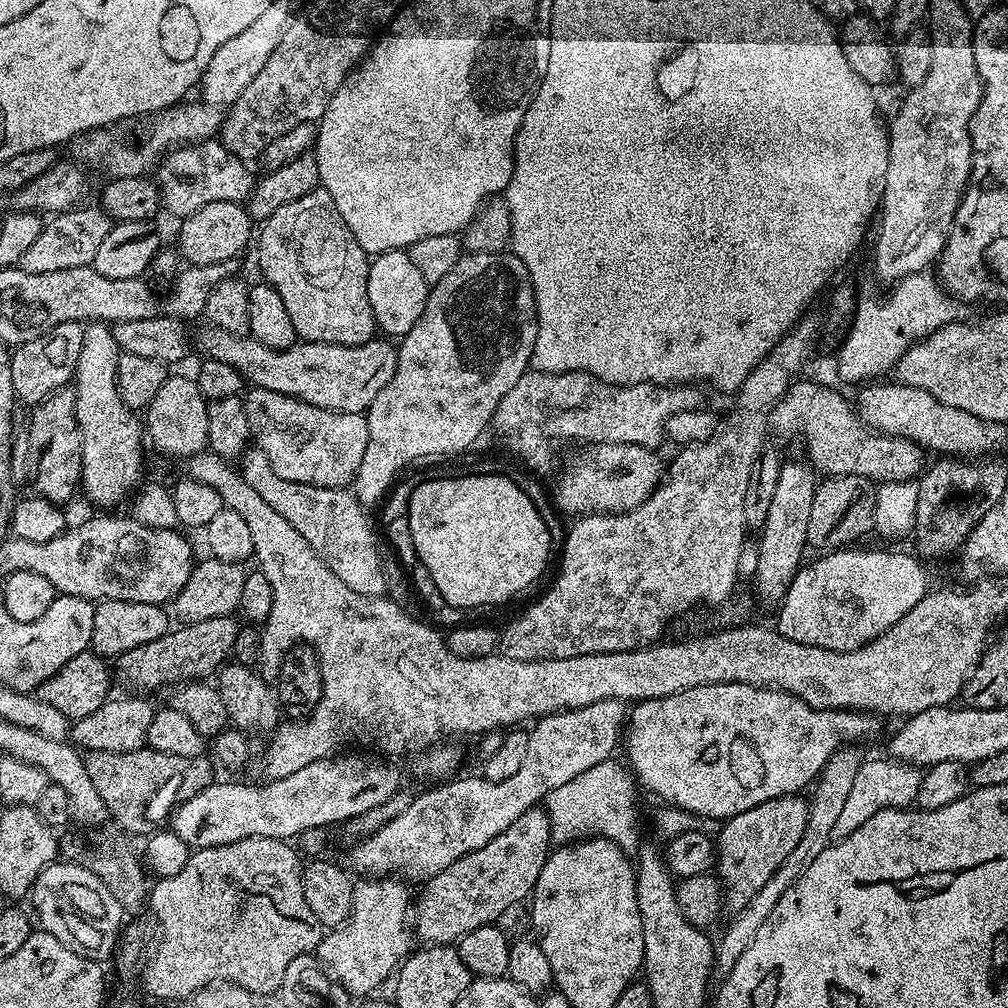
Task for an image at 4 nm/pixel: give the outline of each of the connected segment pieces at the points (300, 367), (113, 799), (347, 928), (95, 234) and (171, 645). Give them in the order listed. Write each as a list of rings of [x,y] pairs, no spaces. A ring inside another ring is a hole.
[[[208,326],[205,329],[200,336],[200,348],[204,351],[205,357],[218,362],[226,362],[228,366],[234,366],[252,388],[274,390],[278,394],[298,398],[310,406],[318,406],[335,412],[364,414],[374,402],[374,398],[378,398],[378,390],[382,390],[382,386],[386,386],[386,382],[390,382],[390,378],[394,378],[397,345],[384,338],[373,338],[370,342],[358,346],[297,342],[289,348],[271,348],[255,340],[251,334],[239,336],[215,326]]]
[[[147,746],[133,752],[88,752],[84,765],[109,817],[116,819],[126,831],[143,834],[155,833],[159,829],[156,827],[163,820],[165,823],[179,804],[194,798],[194,794],[214,780],[214,764],[207,755],[182,758]]]
[[[360,878],[352,886],[352,909],[343,924],[325,931],[315,950],[315,957],[336,983],[347,990],[349,997],[368,998],[379,984],[389,983],[390,977],[404,963],[414,944],[414,932],[410,927],[409,885],[400,878]]]
[[[77,206],[69,211],[53,215],[45,223],[42,234],[22,254],[18,267],[30,274],[50,274],[50,270],[74,270],[86,268],[94,262],[94,253],[102,247],[102,238],[110,234],[114,223],[103,208]]]
[[[230,615],[206,618],[193,624],[184,622],[179,625],[181,628],[173,627],[162,638],[146,642],[146,646],[119,653],[120,668],[124,671],[125,678],[132,683],[131,691],[136,694],[152,694],[148,692],[211,677],[231,657],[228,655],[236,644],[236,619],[235,615]]]

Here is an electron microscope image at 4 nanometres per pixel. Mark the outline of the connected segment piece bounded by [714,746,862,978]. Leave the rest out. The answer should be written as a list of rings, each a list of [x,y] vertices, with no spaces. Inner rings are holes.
[[[842,746],[826,762],[823,772],[814,784],[816,793],[810,796],[806,830],[802,830],[802,838],[798,838],[798,846],[794,846],[794,850],[786,854],[786,862],[782,862],[782,866],[774,870],[774,874],[766,881],[766,886],[762,886],[762,890],[758,890],[758,894],[750,898],[750,902],[741,912],[731,917],[733,920],[729,922],[724,937],[715,941],[714,972],[717,977],[726,977],[730,974],[730,970],[734,970],[734,962],[738,962],[738,958],[742,958],[742,953],[750,950],[750,942],[754,942],[762,922],[766,922],[766,918],[770,918],[770,910],[778,906],[778,898],[782,898],[782,894],[786,894],[786,890],[794,886],[794,882],[806,870],[806,866],[810,866],[810,862],[814,862],[814,858],[818,858],[818,854],[822,854],[822,850],[826,850],[828,845],[833,843],[834,825],[838,823],[840,811],[846,802],[846,794],[850,794],[850,786],[854,784],[854,778],[862,763],[862,756],[859,756],[854,749],[855,747],[852,746]]]

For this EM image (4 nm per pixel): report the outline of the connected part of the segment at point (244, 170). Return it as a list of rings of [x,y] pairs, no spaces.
[[[216,138],[177,148],[174,154],[165,157],[164,163],[158,168],[163,211],[168,211],[175,218],[183,218],[202,210],[202,206],[210,206],[210,202],[239,204],[247,201],[254,183],[254,175],[248,168],[251,167],[239,156],[226,150],[226,146]]]

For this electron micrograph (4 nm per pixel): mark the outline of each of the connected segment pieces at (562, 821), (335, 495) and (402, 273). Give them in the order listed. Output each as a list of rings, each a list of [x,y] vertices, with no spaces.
[[[609,758],[598,763],[597,766],[590,767],[589,770],[584,770],[582,774],[558,786],[545,797],[544,809],[548,815],[548,821],[551,822],[552,839],[555,843],[571,843],[592,835],[614,841],[629,854],[639,849],[642,841],[640,841],[640,818],[636,812],[638,786],[631,771],[621,761],[618,763],[615,760]]]
[[[255,446],[249,447],[242,457],[242,475],[254,490],[258,490],[262,502],[266,506],[274,506],[306,542],[354,590],[363,596],[384,596],[384,587],[388,584],[388,576],[384,573],[384,560],[380,557],[380,548],[376,545],[376,536],[372,533],[372,524],[368,521],[365,505],[356,501],[351,491],[343,488],[323,488],[310,486],[302,482],[290,482],[290,478],[281,478],[274,466],[270,466],[270,458],[262,454]]]
[[[407,251],[382,252],[369,263],[366,294],[370,294],[370,310],[376,319],[377,329],[385,337],[402,338],[412,329],[414,322],[422,318],[422,310],[426,310],[429,291],[430,285],[414,266]]]

